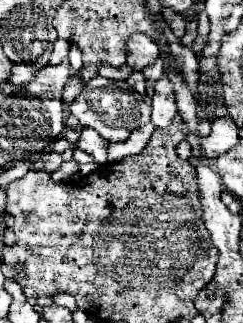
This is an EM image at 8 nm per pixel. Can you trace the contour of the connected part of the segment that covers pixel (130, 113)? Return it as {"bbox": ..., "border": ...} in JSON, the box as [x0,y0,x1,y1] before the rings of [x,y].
{"bbox":[70,91,150,141],"border":[[[82,91],[70,105],[70,113],[80,121],[82,127],[90,127],[94,131],[98,131],[106,141],[124,141],[128,139],[128,135],[136,129],[140,129],[142,125],[146,125],[150,121],[150,105],[144,103],[144,99],[136,93],[130,93],[126,97],[120,97],[120,93],[110,93],[112,97],[108,99],[96,99],[92,95],[86,95],[86,91]]]}

